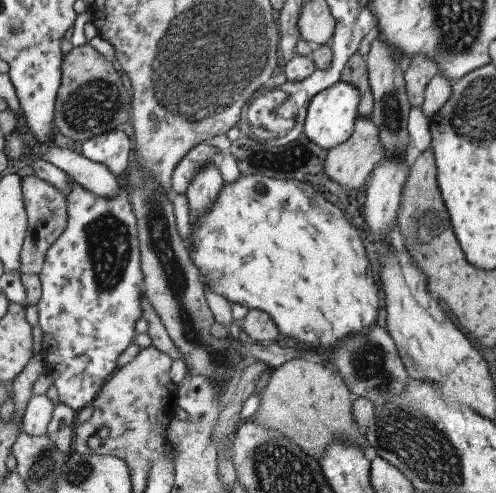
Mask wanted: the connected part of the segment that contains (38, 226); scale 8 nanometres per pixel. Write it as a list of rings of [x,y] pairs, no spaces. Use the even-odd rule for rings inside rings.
[[[34,174],[21,179],[21,194],[26,214],[26,231],[19,253],[19,271],[20,273],[38,274],[47,249],[59,238],[65,224],[67,224],[65,195],[51,183],[39,180]]]

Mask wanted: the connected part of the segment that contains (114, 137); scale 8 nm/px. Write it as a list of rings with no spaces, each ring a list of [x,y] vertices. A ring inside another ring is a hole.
[[[118,128],[88,138],[79,146],[83,158],[103,164],[113,176],[125,176],[129,166],[129,139]]]

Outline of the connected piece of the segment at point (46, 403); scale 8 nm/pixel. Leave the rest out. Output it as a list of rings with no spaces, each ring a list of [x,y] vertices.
[[[31,395],[19,415],[22,430],[30,435],[43,435],[51,419],[53,402],[43,395]]]

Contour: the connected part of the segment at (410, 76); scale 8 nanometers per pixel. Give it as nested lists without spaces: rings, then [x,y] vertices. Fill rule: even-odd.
[[[417,54],[411,58],[403,74],[409,107],[420,108],[425,87],[438,74],[438,70],[437,64],[427,60],[425,54]]]

